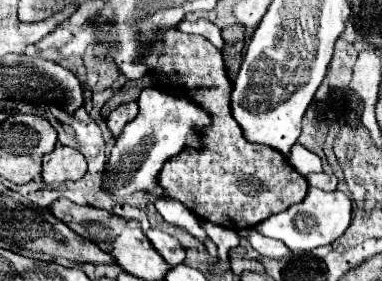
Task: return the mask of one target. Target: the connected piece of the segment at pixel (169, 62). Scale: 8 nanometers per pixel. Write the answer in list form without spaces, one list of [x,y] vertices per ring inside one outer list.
[[[167,28],[137,60],[149,68],[155,82],[163,82],[163,90],[175,90],[175,94],[193,100],[211,116],[211,124],[199,132],[203,148],[189,146],[169,158],[157,176],[161,196],[145,192],[143,200],[147,204],[155,204],[161,198],[177,200],[201,220],[231,230],[243,230],[257,226],[265,218],[283,212],[305,198],[307,180],[283,154],[271,146],[245,140],[243,130],[231,114],[231,80],[223,54],[209,40],[195,34],[183,34],[177,28]]]

